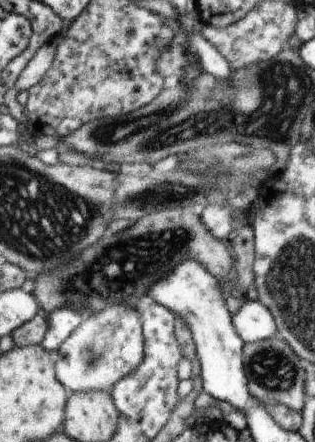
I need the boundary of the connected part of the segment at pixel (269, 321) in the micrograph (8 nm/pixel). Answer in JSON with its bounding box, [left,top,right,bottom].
[233,300,278,343]

